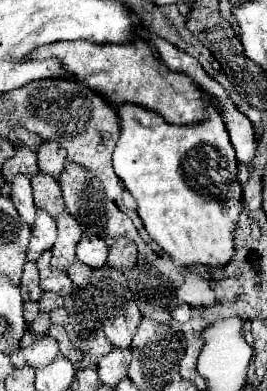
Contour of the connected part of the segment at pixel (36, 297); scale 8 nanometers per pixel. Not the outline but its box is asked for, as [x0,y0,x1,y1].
[20,263,42,302]

